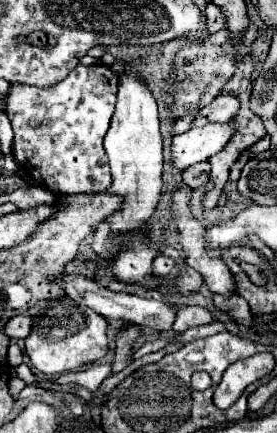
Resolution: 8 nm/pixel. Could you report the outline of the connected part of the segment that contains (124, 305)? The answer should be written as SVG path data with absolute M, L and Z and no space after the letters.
M71 274L71 276L63 276L63 288L65 288L65 294L69 298L73 298L77 304L81 306L89 306L93 308L97 314L105 316L105 318L121 318L121 320L129 320L133 324L139 324L139 326L149 326L153 330L171 330L171 324L175 320L175 310L163 302L157 302L157 300L149 300L149 298L139 298L135 294L125 294L125 292L111 292L99 284L95 284L93 280L85 278L85 276L79 276L79 274Z

